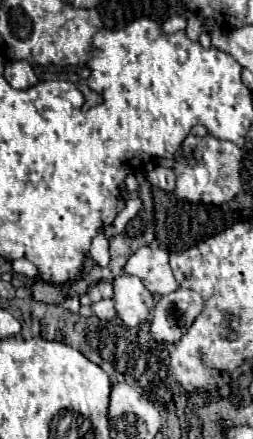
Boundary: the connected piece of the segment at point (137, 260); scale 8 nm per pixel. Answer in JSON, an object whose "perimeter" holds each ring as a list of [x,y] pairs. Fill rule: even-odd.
{"perimeter":[[[154,245],[140,247],[128,259],[124,271],[128,275],[140,277],[148,287],[148,291],[152,291],[154,295],[168,295],[178,289],[178,283],[168,263],[168,251],[160,247],[154,247]]]}

